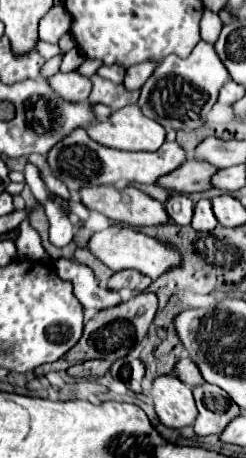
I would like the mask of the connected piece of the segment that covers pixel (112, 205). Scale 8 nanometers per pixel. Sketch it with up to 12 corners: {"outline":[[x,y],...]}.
{"outline":[[86,187],[82,203],[132,227],[170,223],[136,187]]}

